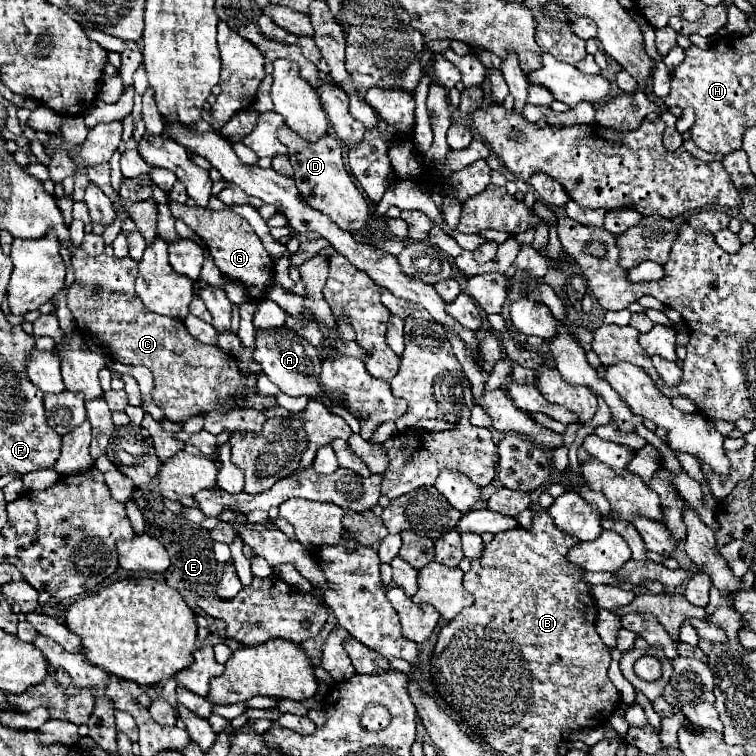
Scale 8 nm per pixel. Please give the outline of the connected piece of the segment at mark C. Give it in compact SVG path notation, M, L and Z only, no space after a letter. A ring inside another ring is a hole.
M78 248L76 254L72 256L72 266L74 266L76 280L68 288L68 308L74 316L78 330L84 336L96 336L102 342L106 342L112 350L110 356L114 360L118 360L120 364L146 366L154 374L154 390L150 396L156 402L156 406L160 406L166 412L168 420L180 422L180 420L188 420L192 416L198 416L198 414L204 414L210 410L234 410L234 408L238 408L234 404L234 400L242 390L248 392L246 404L242 404L246 408L262 410L262 408L272 408L276 404L274 396L258 396L252 392L256 376L240 374L236 360L232 356L222 352L218 346L206 346L206 344L198 342L196 338L192 338L180 320L160 316L160 314L148 312L144 308L142 300L134 292L138 264L132 258L116 258L116 256L108 256L108 254L100 254L96 258L92 258L82 248Z

